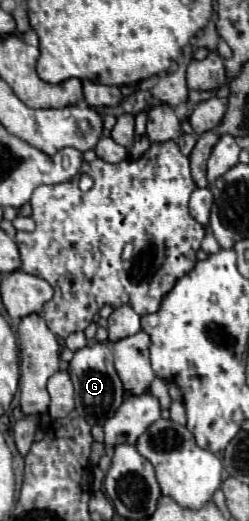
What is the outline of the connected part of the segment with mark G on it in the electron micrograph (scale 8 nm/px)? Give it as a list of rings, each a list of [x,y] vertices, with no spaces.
[[[90,342],[90,346],[84,346],[80,350],[74,352],[74,358],[68,364],[68,374],[72,378],[74,384],[74,400],[76,400],[76,412],[86,418],[86,422],[90,422],[90,426],[94,424],[104,424],[106,420],[110,420],[118,406],[122,404],[122,382],[114,370],[112,364],[112,352],[106,344],[102,342]]]

